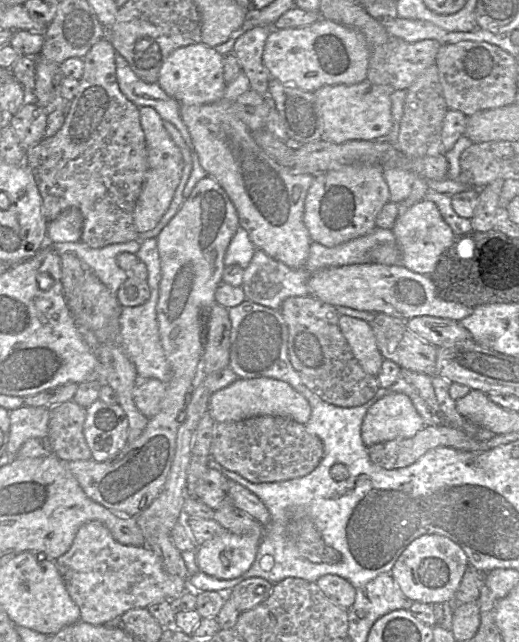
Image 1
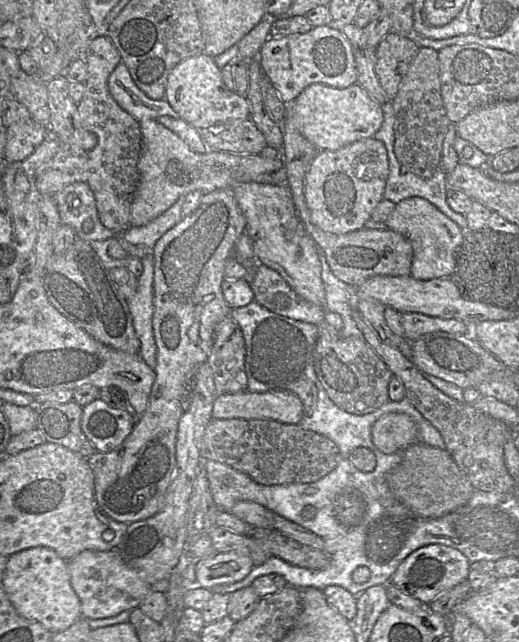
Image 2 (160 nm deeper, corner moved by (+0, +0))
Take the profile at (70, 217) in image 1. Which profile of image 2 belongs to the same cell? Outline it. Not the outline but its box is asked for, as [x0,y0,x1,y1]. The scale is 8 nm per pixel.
[55,182,124,241]

